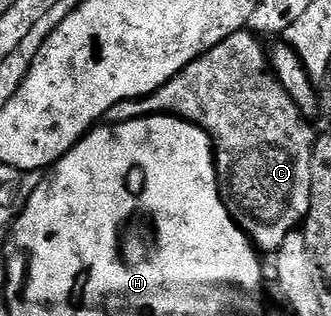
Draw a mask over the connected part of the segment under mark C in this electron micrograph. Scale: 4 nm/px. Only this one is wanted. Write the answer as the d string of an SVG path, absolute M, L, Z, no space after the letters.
M249 30L231 34L223 42L192 60L183 71L175 74L175 78L171 78L150 96L124 100L111 106L104 119L111 124L122 124L128 120L138 120L141 116L164 114L199 125L213 144L217 181L221 184L221 196L225 199L227 210L262 253L273 254L279 246L283 246L283 238L287 238L287 234L298 231L309 212L315 131L305 121L306 113L277 80L270 57L261 49L260 42L262 43Z

